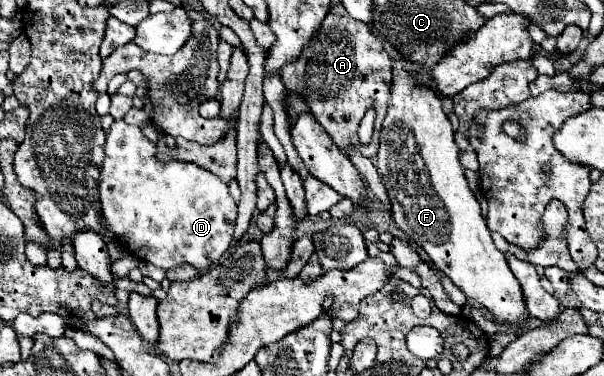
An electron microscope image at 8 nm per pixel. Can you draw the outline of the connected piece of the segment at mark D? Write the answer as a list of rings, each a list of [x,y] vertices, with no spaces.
[[[116,120],[106,134],[106,158],[100,172],[100,202],[102,218],[110,230],[118,236],[120,244],[140,260],[146,260],[162,270],[170,270],[184,262],[196,266],[200,272],[208,270],[218,258],[230,248],[234,224],[236,224],[236,202],[216,174],[186,162],[162,164],[154,158],[156,144],[150,142],[138,126],[130,126],[124,120]]]

